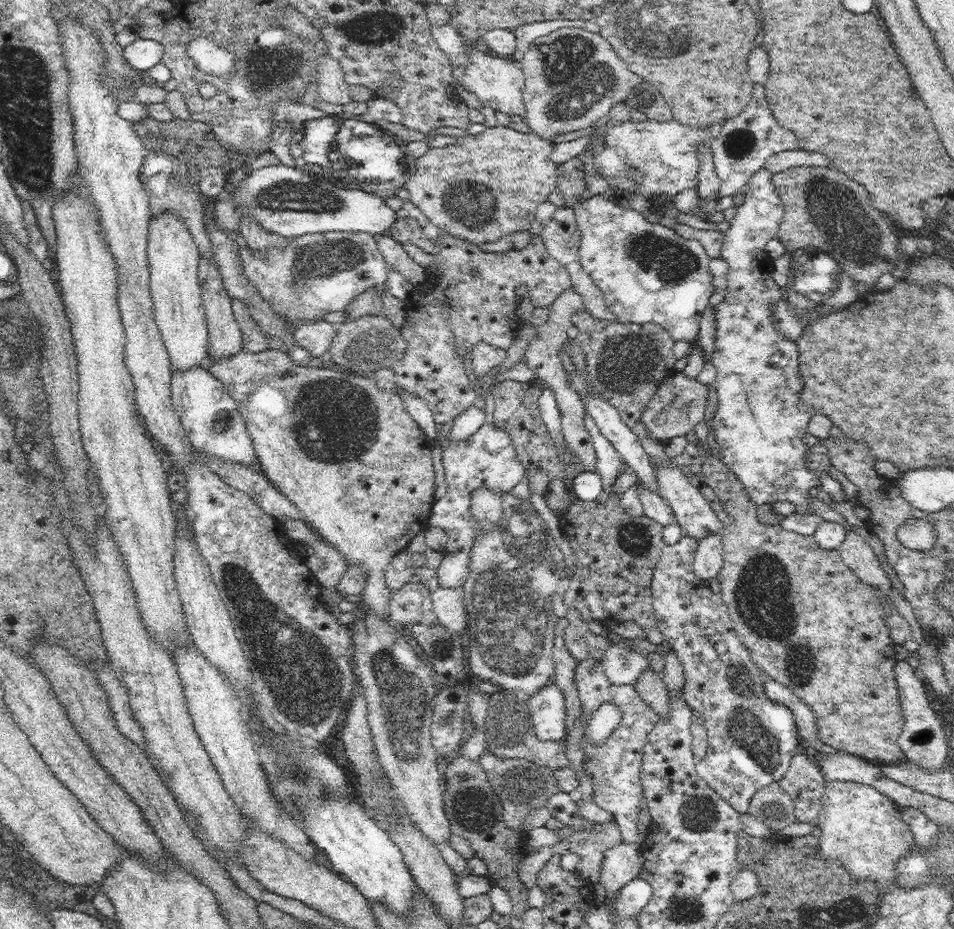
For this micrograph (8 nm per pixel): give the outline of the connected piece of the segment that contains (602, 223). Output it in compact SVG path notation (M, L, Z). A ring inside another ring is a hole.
M602 197L581 199L573 206L575 221L581 232L579 255L586 274L603 293L606 305L618 322L659 324L670 333L674 342L694 342L699 332L704 309L713 293L713 278L709 269L711 259L702 243L680 236L672 226L652 223L638 210L622 208Z

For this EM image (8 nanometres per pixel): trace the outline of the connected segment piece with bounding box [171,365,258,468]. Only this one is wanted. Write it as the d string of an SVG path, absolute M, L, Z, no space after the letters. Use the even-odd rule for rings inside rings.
M196 365L188 370L180 370L172 366L171 399L195 450L200 450L208 457L216 456L244 466L258 467L257 455L247 433L244 417L237 409L235 400L224 388L224 383L208 368Z

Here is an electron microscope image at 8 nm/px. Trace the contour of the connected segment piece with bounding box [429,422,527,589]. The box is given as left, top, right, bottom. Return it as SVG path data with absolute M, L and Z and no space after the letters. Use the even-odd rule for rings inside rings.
M484 423L474 434L469 437L461 437L460 441L447 441L444 443L442 452L442 465L444 467L447 492L445 496L435 502L431 516L429 517L429 525L442 528L447 538L446 552L439 568L436 570L439 578L439 586L444 588L461 588L471 572L471 559L473 547L476 539L481 535L492 534L496 530L492 522L477 522L472 516L471 499L477 488L488 488L488 491L501 496L511 494L512 489L520 483L524 476L527 476L527 467L518 460L514 445L510 435L504 429L498 427L496 423Z

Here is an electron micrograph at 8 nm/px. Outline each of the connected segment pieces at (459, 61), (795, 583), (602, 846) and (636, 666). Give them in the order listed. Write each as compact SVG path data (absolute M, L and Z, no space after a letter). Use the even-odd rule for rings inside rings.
M452 24L432 25L431 32L433 40L438 44L444 55L448 56L451 67L466 67L470 62L469 57L465 55L464 40L454 30Z
M700 442L697 447L708 488L725 505L731 518L722 532L725 558L716 577L734 631L750 651L750 658L763 673L791 688L812 709L819 739L824 744L878 766L906 761L897 745L905 718L893 671L895 644L885 616L893 612L892 601L883 598L875 586L862 584L856 573L844 564L838 549L823 550L812 535L803 536L782 529L780 524L760 523L758 505L750 500L738 477L721 459L712 455L711 449L706 451Z
M615 819L602 822L591 831L574 831L569 838L570 851L580 855L580 864L574 872L592 884L599 882L605 850L623 842Z
M648 638L627 641L628 644L610 642L608 648L605 648L600 656L604 672L614 686L634 685L636 679L640 678L640 674L650 667L644 650L650 654L658 652L658 645ZM632 644L634 644L634 649L632 649Z

